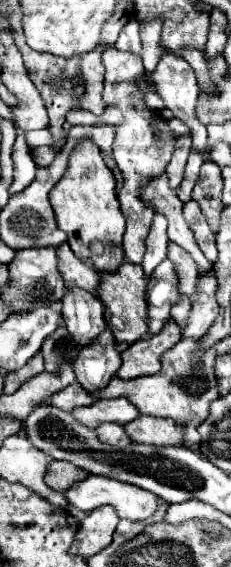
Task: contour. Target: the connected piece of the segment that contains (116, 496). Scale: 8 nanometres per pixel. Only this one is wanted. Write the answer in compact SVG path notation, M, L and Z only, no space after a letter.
M88 476L86 480L82 480L80 484L72 486L68 492L64 492L64 496L68 498L68 502L84 512L90 512L94 508L100 508L104 504L110 504L116 508L120 518L128 518L128 520L148 520L160 506L160 498L148 490L136 488L132 484L124 484L120 480L108 480L106 476Z

